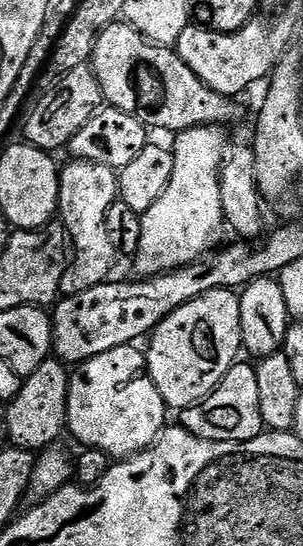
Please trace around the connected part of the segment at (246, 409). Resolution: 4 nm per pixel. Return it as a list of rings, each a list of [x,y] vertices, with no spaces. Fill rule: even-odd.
[[[239,361],[228,369],[228,373],[218,388],[207,399],[187,407],[180,415],[180,426],[188,433],[204,441],[217,443],[243,443],[263,434],[260,417],[260,388],[256,382],[256,373],[251,364]]]

